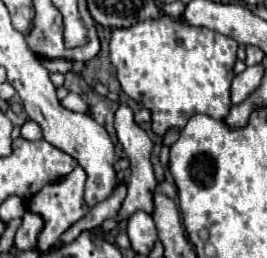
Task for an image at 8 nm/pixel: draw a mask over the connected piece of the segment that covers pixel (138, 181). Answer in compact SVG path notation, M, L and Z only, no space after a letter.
M120 105L120 109L116 111L116 115L114 115L114 127L116 127L118 141L122 143L124 153L128 155L128 161L130 161L130 181L128 181L126 203L122 203L122 211L114 219L108 219L106 223L102 223L100 225L100 233L106 233L106 229L114 229L120 219L126 219L134 211L152 211L152 207L154 207L152 195L154 195L154 189L158 185L156 179L154 179L154 173L152 173L152 163L150 163L152 139L148 137L148 133L140 125L136 125L134 113L132 113L132 109L128 105Z

